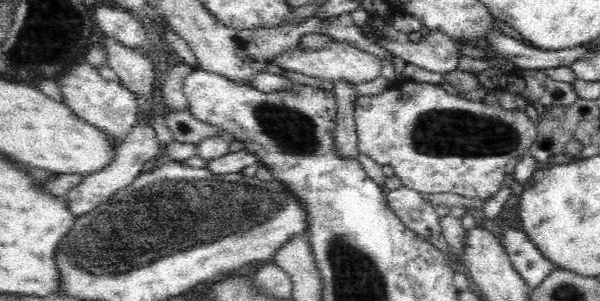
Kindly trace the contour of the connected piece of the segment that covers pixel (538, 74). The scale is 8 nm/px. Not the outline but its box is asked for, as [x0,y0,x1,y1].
[520,69,580,107]

